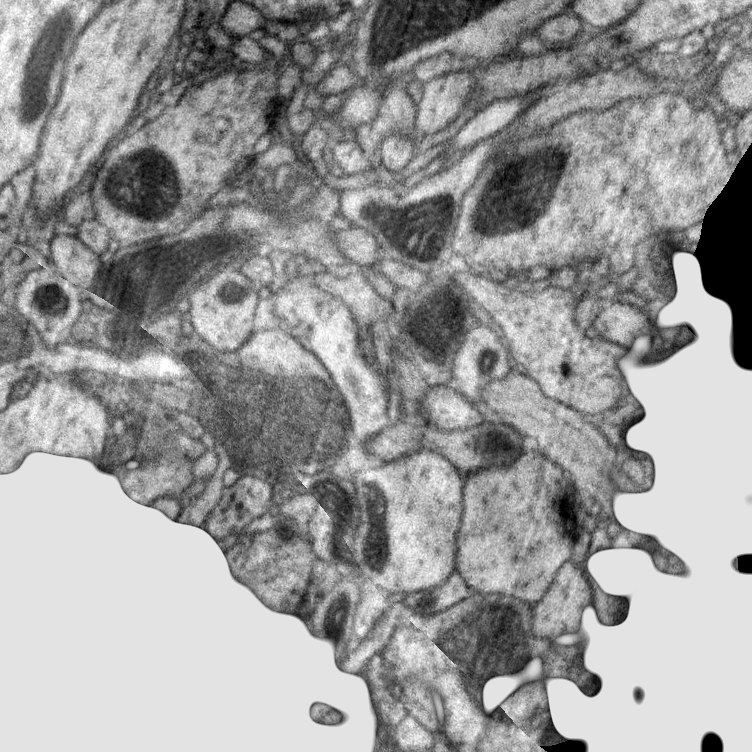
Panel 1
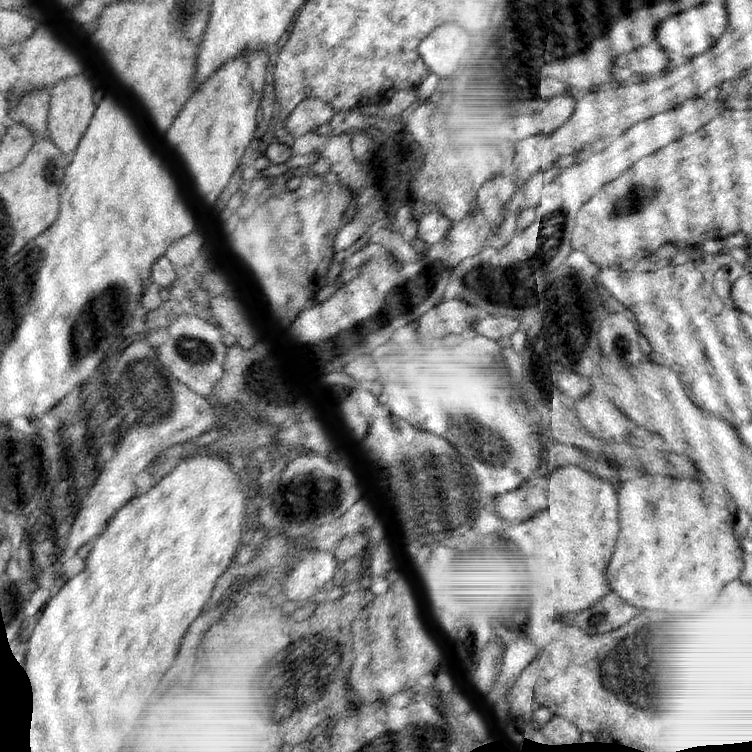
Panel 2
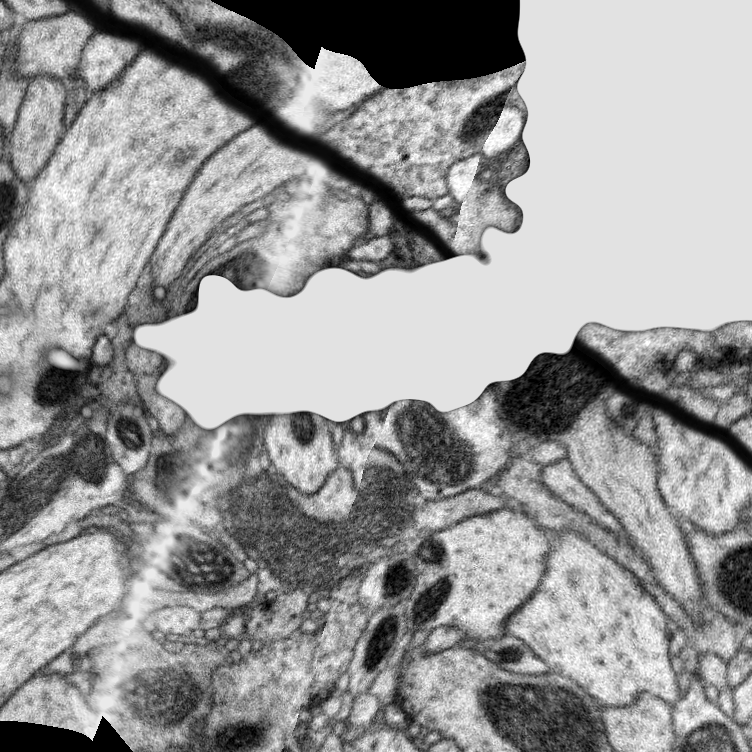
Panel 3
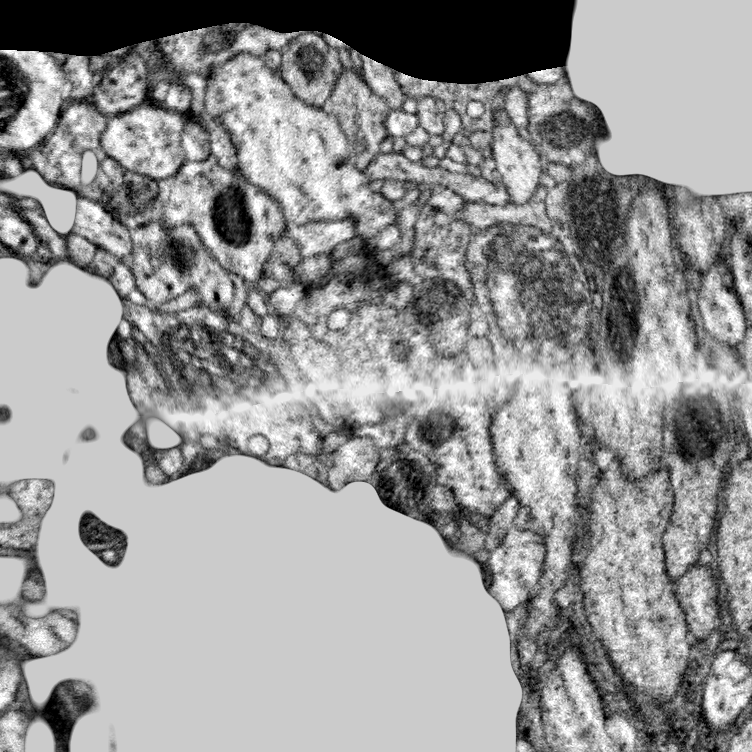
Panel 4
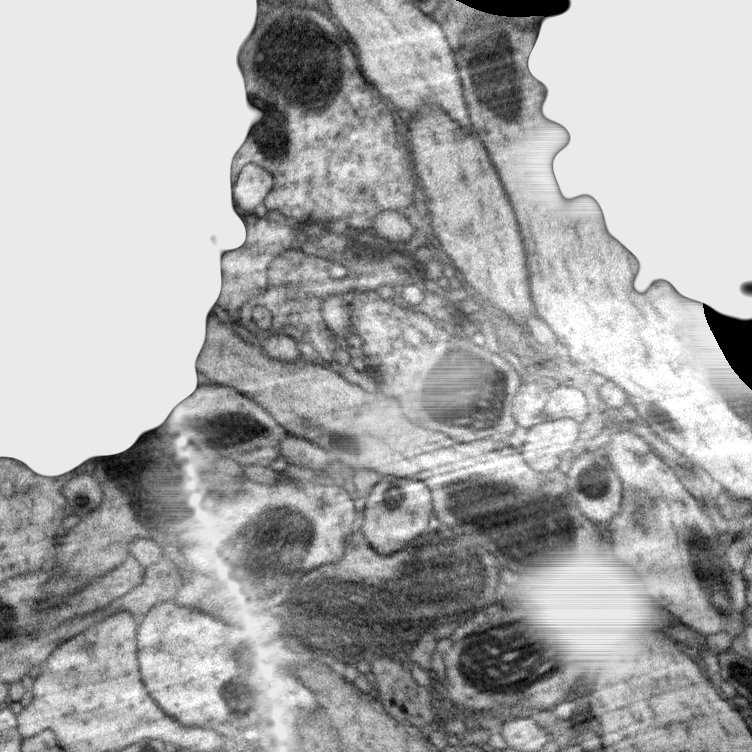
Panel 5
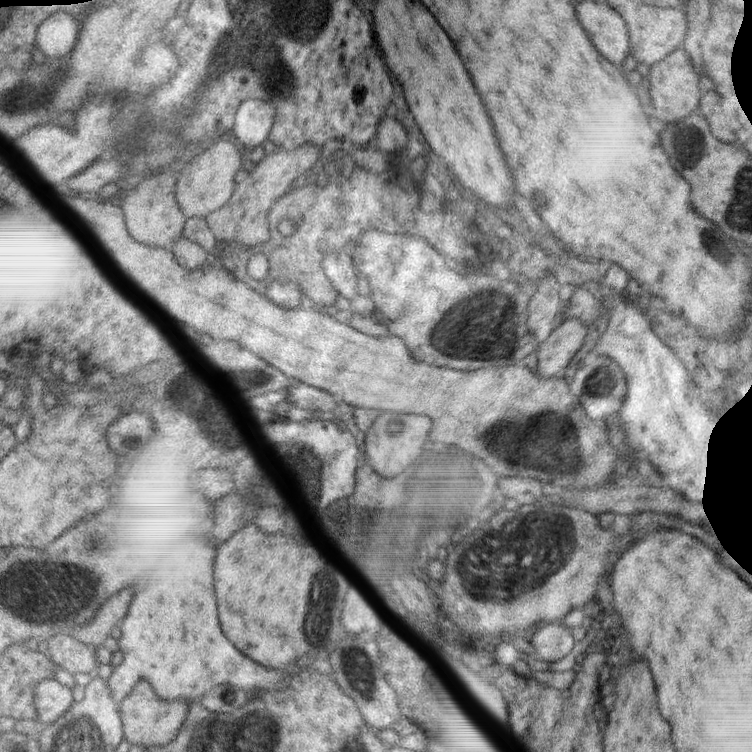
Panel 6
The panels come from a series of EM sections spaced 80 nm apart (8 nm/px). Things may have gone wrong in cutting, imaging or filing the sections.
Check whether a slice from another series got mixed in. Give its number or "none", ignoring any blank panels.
4

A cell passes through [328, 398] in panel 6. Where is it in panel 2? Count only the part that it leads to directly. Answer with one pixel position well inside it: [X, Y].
[448, 317]

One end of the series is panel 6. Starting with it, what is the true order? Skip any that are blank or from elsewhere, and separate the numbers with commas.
6, 5, 3, 2, 1

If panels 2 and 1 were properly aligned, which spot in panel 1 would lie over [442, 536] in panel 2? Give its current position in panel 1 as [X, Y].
[307, 464]

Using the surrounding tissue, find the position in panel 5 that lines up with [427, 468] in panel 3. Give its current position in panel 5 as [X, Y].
[270, 580]

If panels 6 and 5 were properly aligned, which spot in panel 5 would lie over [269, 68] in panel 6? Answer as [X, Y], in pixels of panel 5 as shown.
[269, 143]

